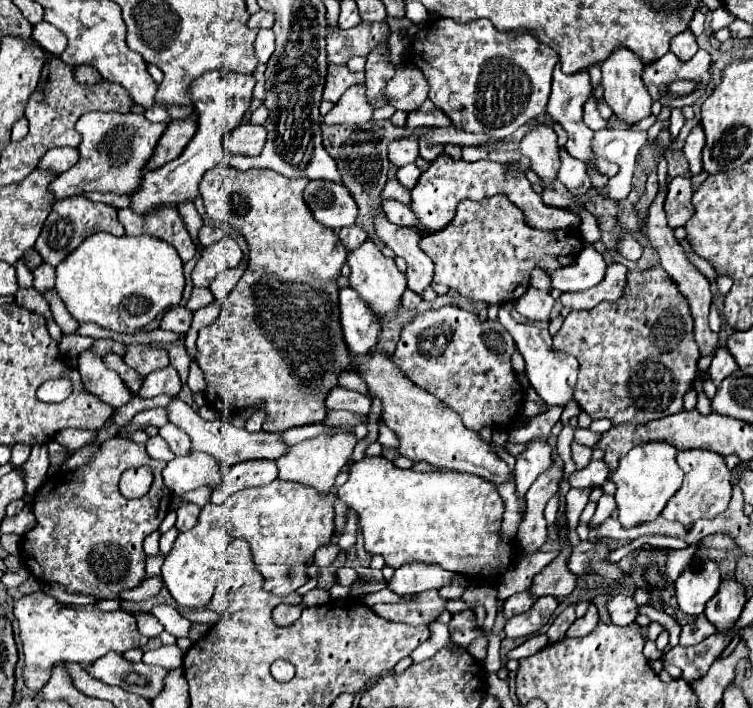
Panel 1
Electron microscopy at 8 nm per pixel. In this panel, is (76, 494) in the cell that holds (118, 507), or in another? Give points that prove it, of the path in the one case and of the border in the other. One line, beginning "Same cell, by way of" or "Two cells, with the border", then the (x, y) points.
Same cell, by way of (97, 501)

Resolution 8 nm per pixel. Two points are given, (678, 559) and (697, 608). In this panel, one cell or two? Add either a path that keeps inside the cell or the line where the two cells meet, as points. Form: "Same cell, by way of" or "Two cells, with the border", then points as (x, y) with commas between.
Two cells, with the border (673, 582), (674, 579), (676, 579), (676, 577), (679, 577), (681, 575), (681, 572), (683, 572), (683, 570), (686, 570), (688, 567), (692, 565)

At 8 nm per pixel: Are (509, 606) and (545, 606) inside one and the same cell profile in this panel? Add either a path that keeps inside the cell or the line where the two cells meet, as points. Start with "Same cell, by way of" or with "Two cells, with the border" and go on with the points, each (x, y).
Two cells, with the border (506, 619), (512, 618), (513, 616), (518, 616), (519, 614), (524, 614), (525, 612), (527, 612), (527, 610), (530, 610), (535, 605), (537, 597)

